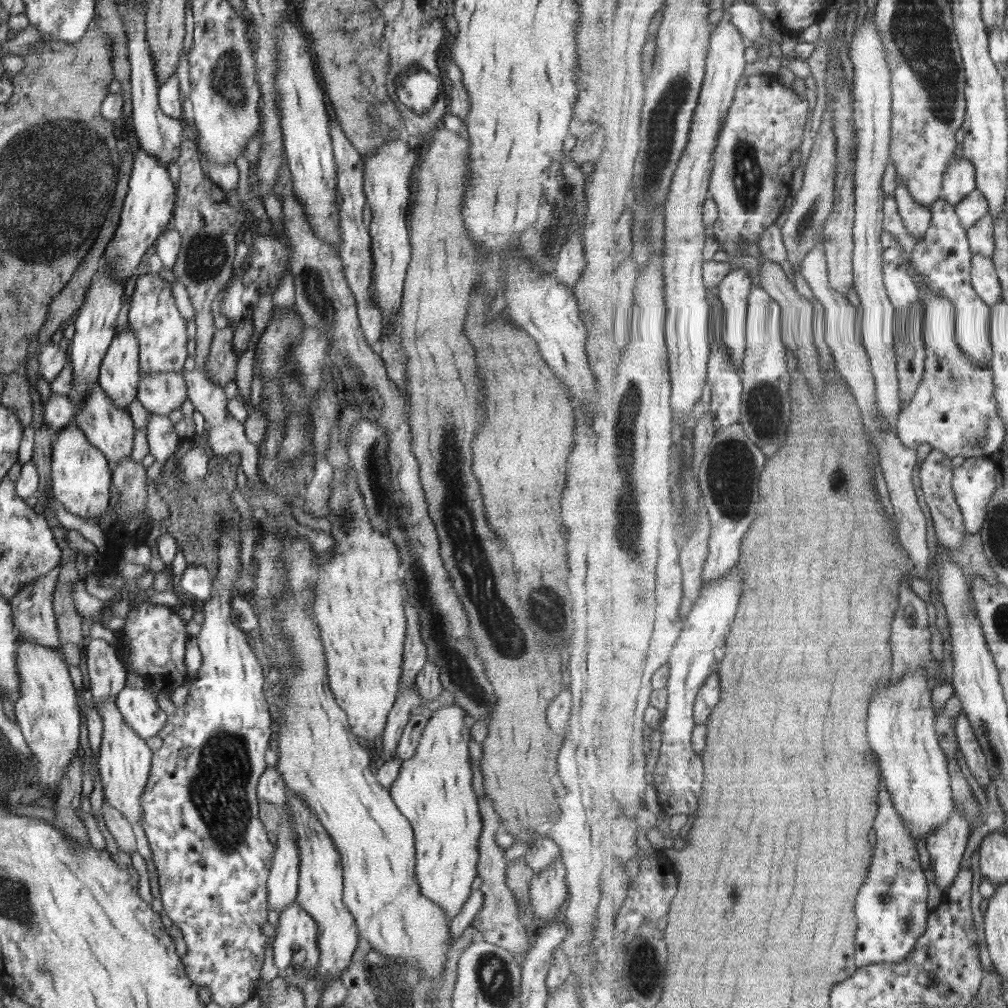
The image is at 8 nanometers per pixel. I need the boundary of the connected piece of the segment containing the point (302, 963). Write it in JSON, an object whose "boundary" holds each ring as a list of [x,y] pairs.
{"boundary":[[[294,901],[286,910],[280,912],[278,928],[273,940],[274,964],[279,970],[280,978],[285,978],[294,986],[302,987],[304,982],[317,974],[319,948],[317,943],[318,927],[316,921]]]}

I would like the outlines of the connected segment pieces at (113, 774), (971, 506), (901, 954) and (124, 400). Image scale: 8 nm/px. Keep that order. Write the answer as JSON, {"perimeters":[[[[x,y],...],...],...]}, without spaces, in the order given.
{"perimeters":[[[[110,695],[98,706],[103,726],[102,741],[99,752],[99,775],[102,780],[104,800],[114,810],[126,817],[130,824],[142,827],[144,811],[142,811],[142,794],[150,778],[153,752],[146,741],[124,720],[117,705],[117,697]]],[[[991,456],[968,457],[961,466],[955,467],[955,491],[970,534],[984,530],[990,503],[1001,486],[1000,470]]],[[[882,780],[880,787],[880,800],[882,809],[878,813],[875,826],[877,832],[876,854],[873,860],[873,868],[866,879],[866,884],[862,887],[858,895],[858,917],[861,927],[857,934],[857,963],[861,967],[874,964],[884,964],[886,962],[901,962],[903,958],[909,958],[915,950],[921,938],[928,932],[928,920],[930,920],[930,880],[920,856],[918,841],[912,836],[910,824],[900,815],[894,797],[886,785],[886,780]]],[[[130,328],[114,336],[102,360],[99,385],[118,408],[126,409],[137,398],[139,378],[138,340]]]]}

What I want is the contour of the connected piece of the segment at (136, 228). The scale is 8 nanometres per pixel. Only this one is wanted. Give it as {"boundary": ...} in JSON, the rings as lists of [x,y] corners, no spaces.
{"boundary":[[[142,145],[135,154],[132,163],[132,172],[129,178],[129,187],[123,207],[119,226],[116,229],[113,239],[107,244],[104,263],[105,267],[112,267],[117,279],[127,289],[132,288],[134,272],[146,255],[146,250],[164,230],[172,225],[172,218],[175,212],[175,190],[168,169],[149,152],[144,150]]]}

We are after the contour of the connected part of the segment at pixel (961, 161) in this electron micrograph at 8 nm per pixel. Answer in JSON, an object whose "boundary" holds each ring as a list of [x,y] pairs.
{"boundary":[[[965,155],[957,158],[950,165],[949,174],[946,175],[946,198],[952,204],[958,205],[978,189],[978,169],[973,160],[965,158]]]}

